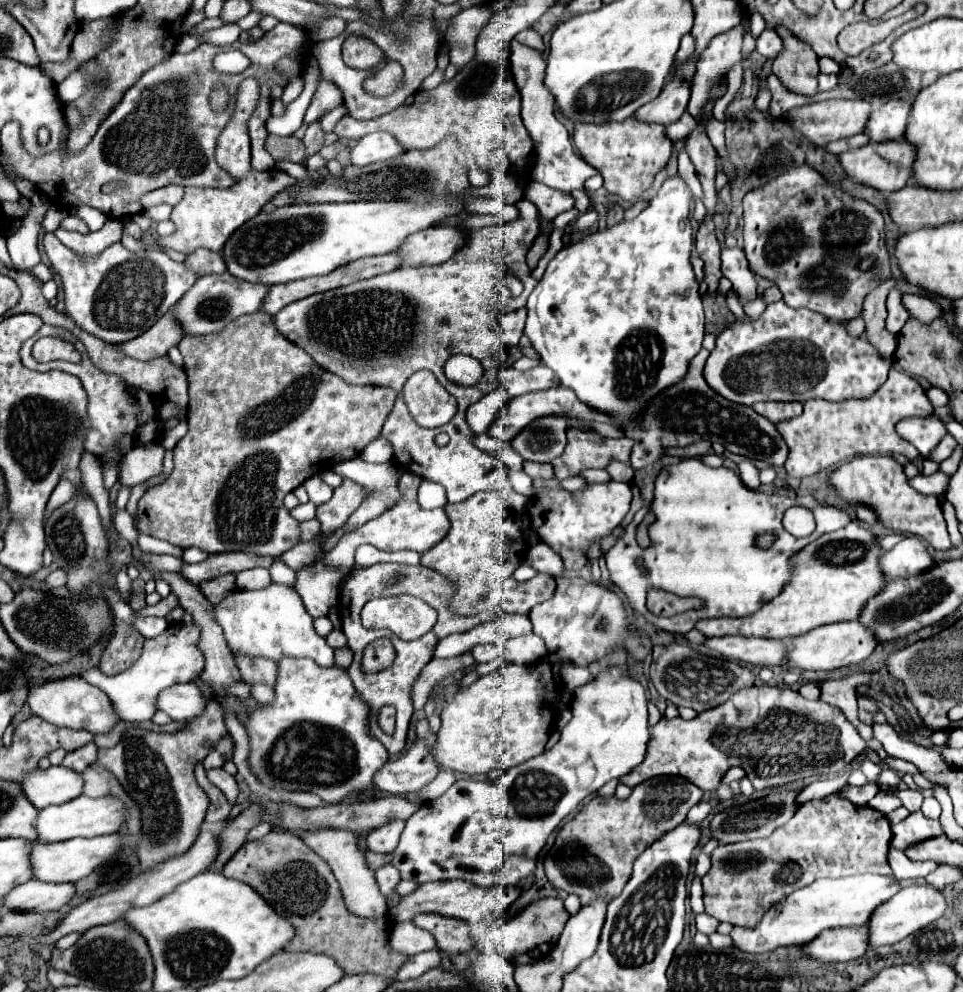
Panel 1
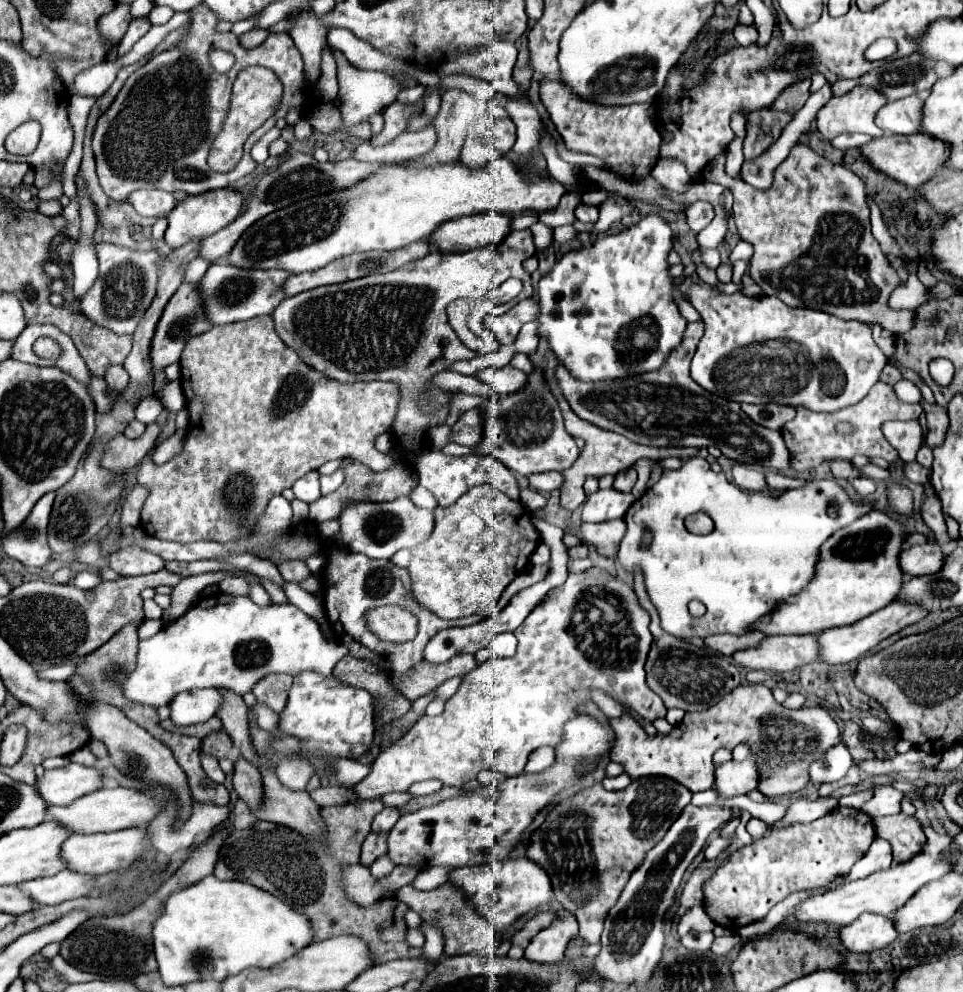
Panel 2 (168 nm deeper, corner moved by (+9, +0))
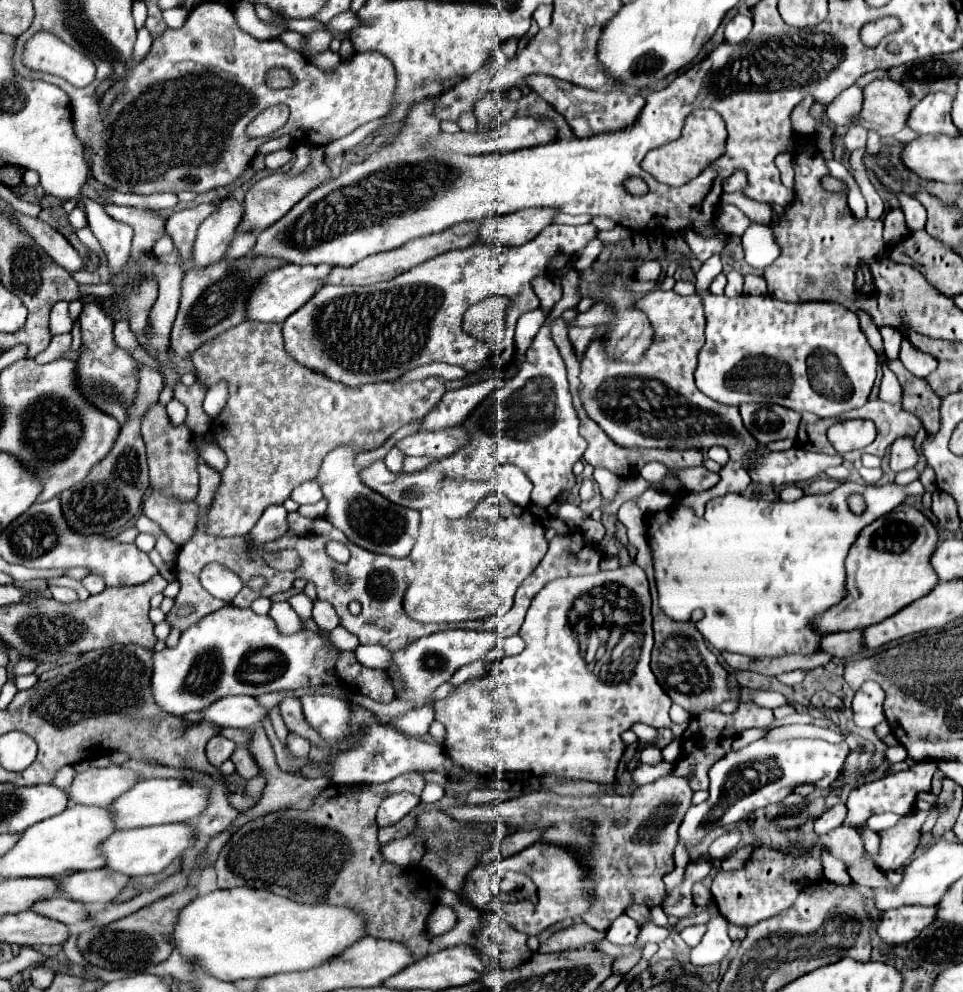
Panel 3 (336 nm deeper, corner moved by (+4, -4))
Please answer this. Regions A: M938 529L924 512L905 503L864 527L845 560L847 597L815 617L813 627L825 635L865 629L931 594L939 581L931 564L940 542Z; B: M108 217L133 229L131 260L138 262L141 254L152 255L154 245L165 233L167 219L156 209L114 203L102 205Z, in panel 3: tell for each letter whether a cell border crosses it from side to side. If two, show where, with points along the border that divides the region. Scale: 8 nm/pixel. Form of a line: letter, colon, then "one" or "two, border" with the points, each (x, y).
A: one
B: one

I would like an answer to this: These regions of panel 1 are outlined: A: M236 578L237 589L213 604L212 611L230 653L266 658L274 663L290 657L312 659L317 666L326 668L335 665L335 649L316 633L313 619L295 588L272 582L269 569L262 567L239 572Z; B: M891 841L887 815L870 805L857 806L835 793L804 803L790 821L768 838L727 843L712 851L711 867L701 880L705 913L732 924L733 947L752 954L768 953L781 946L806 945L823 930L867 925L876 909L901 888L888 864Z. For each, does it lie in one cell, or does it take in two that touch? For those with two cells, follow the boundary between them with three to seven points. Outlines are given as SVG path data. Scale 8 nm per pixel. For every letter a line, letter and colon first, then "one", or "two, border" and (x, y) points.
A: two, border (271, 581), (259, 589), (237, 589)
B: two, border (892, 877), (871, 872), (837, 878), (817, 877), (773, 904), (756, 925), (734, 927)

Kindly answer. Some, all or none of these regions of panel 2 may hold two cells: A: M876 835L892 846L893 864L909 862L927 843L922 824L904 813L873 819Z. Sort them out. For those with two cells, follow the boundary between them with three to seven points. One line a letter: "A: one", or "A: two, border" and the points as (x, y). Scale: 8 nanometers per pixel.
A: one

